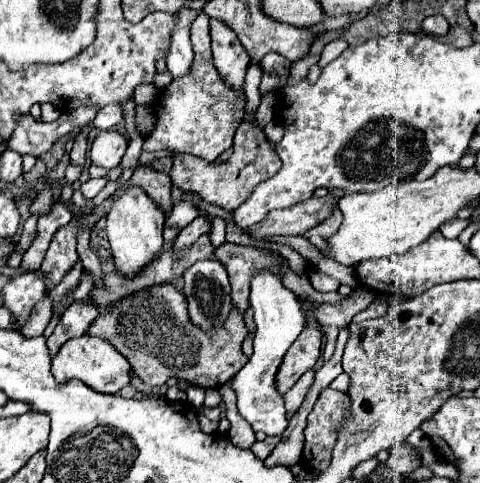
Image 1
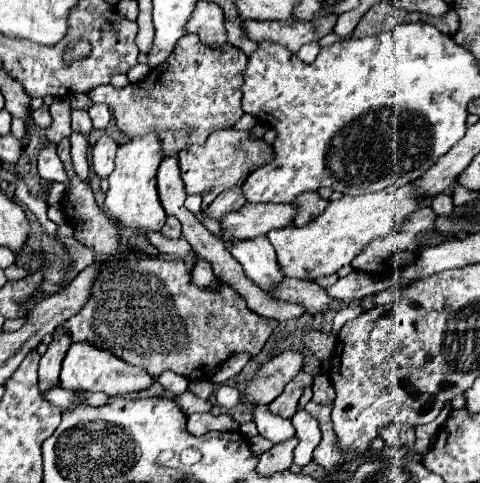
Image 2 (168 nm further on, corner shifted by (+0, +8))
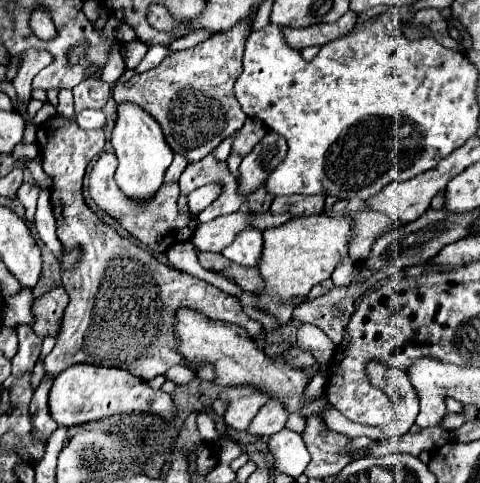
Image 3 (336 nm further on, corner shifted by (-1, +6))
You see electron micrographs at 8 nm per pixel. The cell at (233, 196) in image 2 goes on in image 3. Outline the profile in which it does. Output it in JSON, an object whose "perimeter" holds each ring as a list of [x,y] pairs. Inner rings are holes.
{"perimeter":[[[266,132],[266,136],[244,156],[240,164],[240,186],[238,192],[250,196],[264,184],[270,170],[274,170],[286,158],[286,140],[276,132]]]}

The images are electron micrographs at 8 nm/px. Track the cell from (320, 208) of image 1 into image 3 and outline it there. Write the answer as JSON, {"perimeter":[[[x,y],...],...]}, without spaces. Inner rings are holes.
{"perimeter":[[[238,210],[234,214],[214,218],[212,222],[200,224],[196,228],[192,242],[194,242],[196,250],[222,252],[228,244],[234,242],[236,234],[244,232],[244,228],[250,228],[250,222],[252,222],[250,210]]]}

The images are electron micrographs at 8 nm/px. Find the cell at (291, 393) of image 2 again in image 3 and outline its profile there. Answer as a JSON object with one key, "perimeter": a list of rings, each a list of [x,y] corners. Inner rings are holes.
{"perimeter":[[[272,398],[268,404],[264,404],[260,408],[256,418],[248,426],[248,432],[256,434],[256,436],[270,436],[284,428],[288,416],[290,416],[288,408],[278,398]]]}

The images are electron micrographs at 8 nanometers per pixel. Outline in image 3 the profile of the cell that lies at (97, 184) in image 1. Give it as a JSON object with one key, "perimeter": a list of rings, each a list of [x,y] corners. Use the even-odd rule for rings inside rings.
{"perimeter":[[[54,116],[48,122],[44,122],[38,128],[38,146],[40,152],[44,154],[42,158],[42,168],[46,174],[54,178],[52,186],[52,206],[54,206],[54,216],[56,216],[56,232],[64,248],[74,248],[76,244],[82,248],[82,258],[74,270],[62,272],[62,284],[70,296],[70,302],[64,310],[62,326],[56,334],[56,346],[52,352],[44,358],[46,364],[46,374],[58,376],[64,368],[76,364],[76,362],[90,362],[90,364],[100,364],[100,366],[112,366],[112,368],[126,368],[134,376],[142,376],[144,380],[152,380],[158,374],[166,374],[172,366],[186,366],[184,356],[176,350],[178,338],[174,336],[176,328],[176,318],[180,308],[190,308],[196,312],[206,314],[208,318],[214,320],[224,320],[224,322],[234,322],[240,324],[250,338],[266,338],[266,330],[260,322],[252,320],[240,300],[236,296],[230,296],[222,292],[220,288],[188,274],[182,272],[174,266],[166,266],[158,262],[148,250],[138,246],[126,236],[120,236],[116,230],[106,226],[84,202],[82,194],[82,184],[84,184],[84,170],[88,162],[104,148],[104,132],[102,130],[80,130],[76,122]]]}

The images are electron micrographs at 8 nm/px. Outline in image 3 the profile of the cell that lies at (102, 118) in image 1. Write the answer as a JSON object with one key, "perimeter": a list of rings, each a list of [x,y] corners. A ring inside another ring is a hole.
{"perimeter":[[[82,110],[76,114],[76,124],[84,130],[98,130],[104,128],[106,116],[102,110]]]}

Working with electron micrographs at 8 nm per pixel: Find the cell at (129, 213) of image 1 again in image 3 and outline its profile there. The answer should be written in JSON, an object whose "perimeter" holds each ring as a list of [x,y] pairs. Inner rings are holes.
{"perimeter":[[[120,104],[110,142],[112,142],[114,154],[118,158],[118,168],[114,174],[118,188],[132,200],[150,202],[154,198],[154,194],[160,190],[160,186],[164,182],[162,180],[164,172],[170,166],[172,156],[174,156],[172,148],[164,140],[164,134],[160,130],[158,122],[148,112],[144,112],[140,106]]]}

